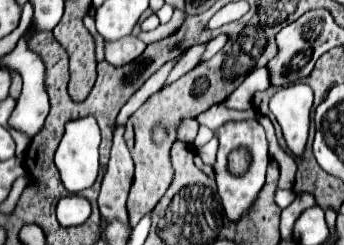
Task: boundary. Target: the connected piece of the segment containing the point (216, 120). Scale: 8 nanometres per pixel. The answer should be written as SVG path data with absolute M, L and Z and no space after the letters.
M216 104L210 110L202 112L196 120L204 122L208 126L222 126L222 124L226 124L230 120L250 120L250 118L260 118L260 112L254 110L254 108L248 108L248 110L230 110L224 104Z

